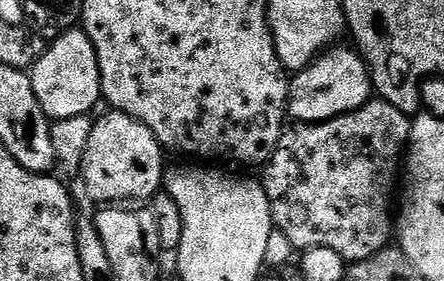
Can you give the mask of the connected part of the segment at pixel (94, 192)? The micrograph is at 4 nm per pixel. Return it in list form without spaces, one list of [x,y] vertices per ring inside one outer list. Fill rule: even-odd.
[[[109,110],[107,114],[94,122],[94,133],[90,133],[90,141],[86,145],[79,178],[84,179],[84,187],[88,190],[89,197],[97,199],[97,204],[100,205],[120,205],[125,201],[132,201],[128,199],[151,200],[156,192],[161,190],[166,179],[164,148],[154,137],[154,133],[150,133],[150,129],[146,129],[146,125],[142,125],[134,117],[113,110]]]

